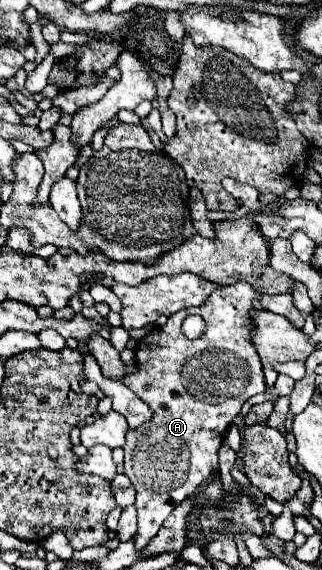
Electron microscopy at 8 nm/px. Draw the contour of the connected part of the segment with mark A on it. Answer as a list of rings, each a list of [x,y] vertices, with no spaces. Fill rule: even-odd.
[[[245,281],[219,287],[205,299],[205,305],[189,307],[173,313],[173,317],[169,317],[165,325],[151,329],[151,333],[147,333],[137,345],[137,351],[135,351],[137,371],[129,373],[129,377],[125,377],[123,383],[153,411],[153,417],[149,419],[149,423],[127,431],[127,441],[123,445],[125,475],[131,479],[137,491],[137,501],[135,501],[137,533],[133,535],[137,549],[143,549],[157,535],[163,521],[183,499],[193,497],[199,485],[219,471],[217,451],[225,441],[225,433],[229,425],[239,415],[241,405],[251,395],[265,391],[263,365],[255,347],[251,345],[253,325],[249,319],[249,311],[253,309],[251,307],[253,299],[255,299],[255,291]],[[187,315],[203,317],[205,331],[199,339],[191,341],[181,333],[181,323]]]

